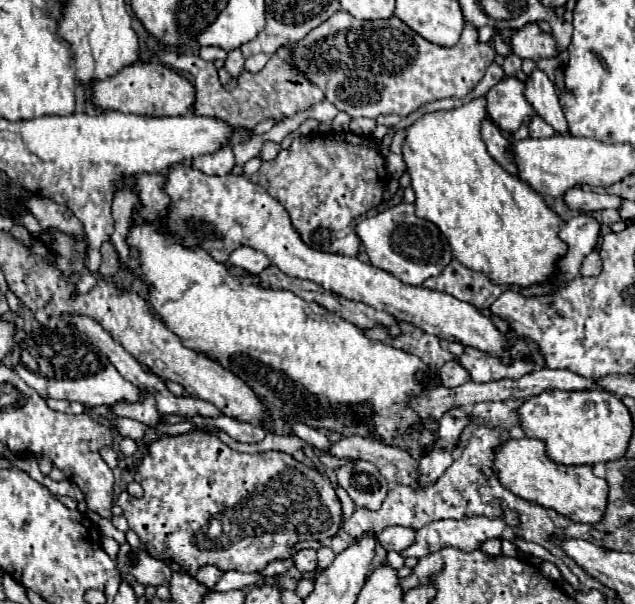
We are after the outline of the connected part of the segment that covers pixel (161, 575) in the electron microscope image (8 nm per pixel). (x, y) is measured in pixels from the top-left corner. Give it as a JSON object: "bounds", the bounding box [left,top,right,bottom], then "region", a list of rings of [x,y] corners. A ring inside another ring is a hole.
{"bounds":[116,543,172,585],"region":[[[128,543],[120,547],[116,563],[122,573],[134,575],[142,585],[168,585],[172,575],[172,569],[164,561],[154,559],[146,551],[136,551]]]}

